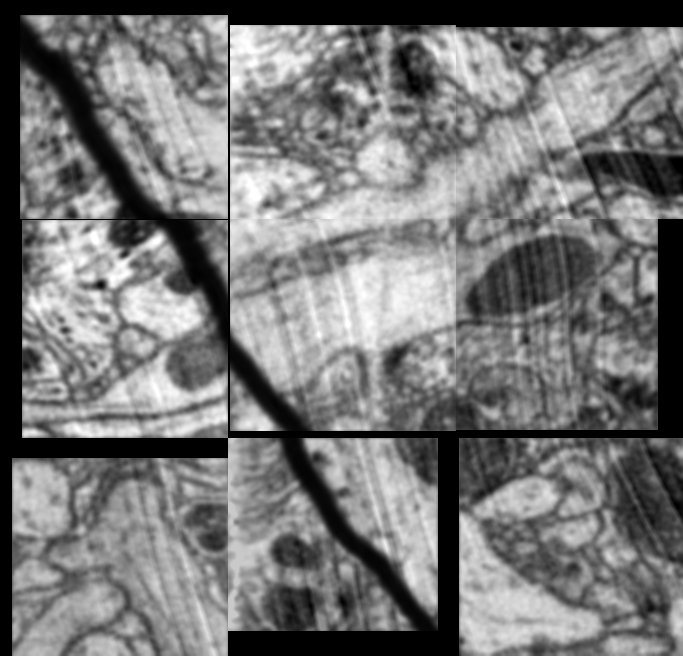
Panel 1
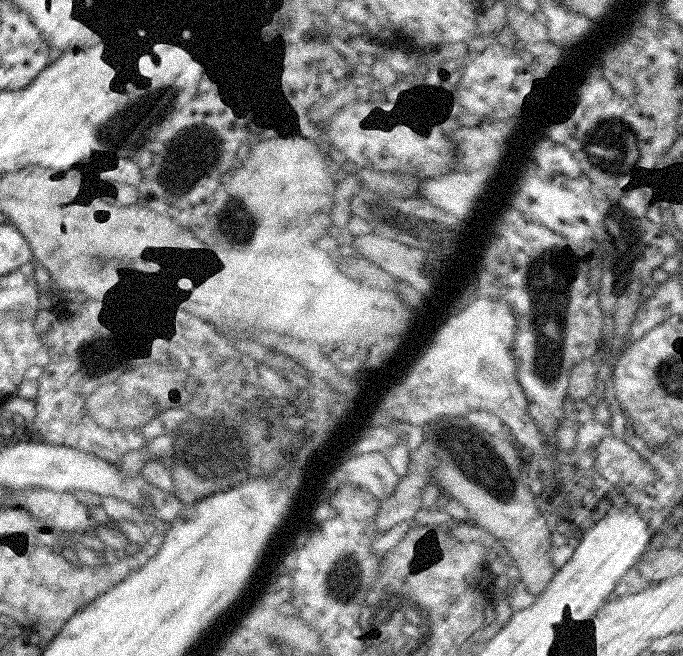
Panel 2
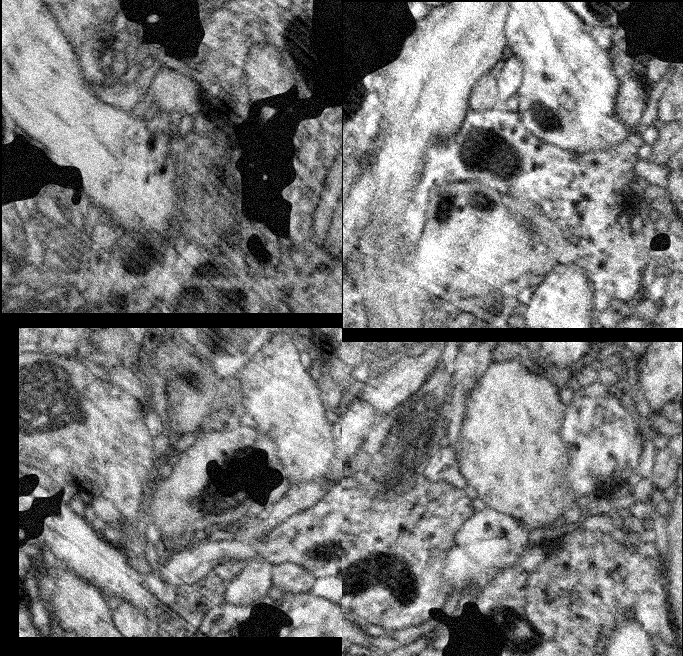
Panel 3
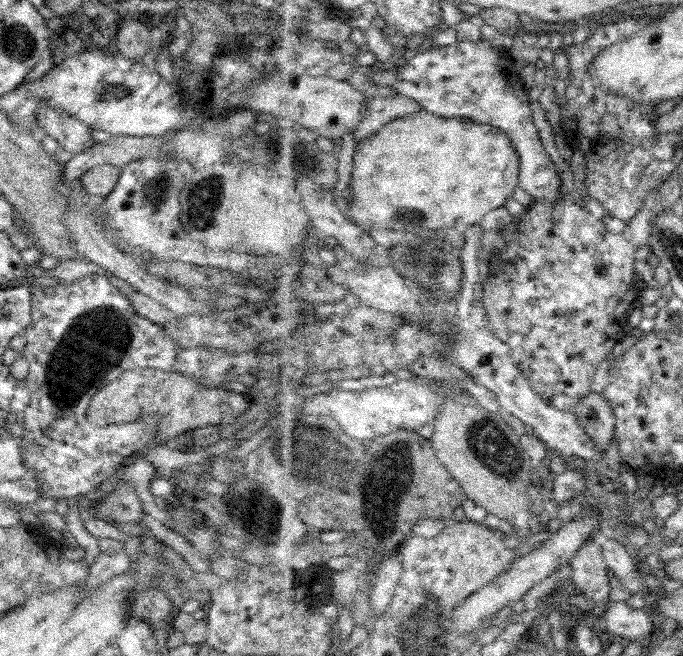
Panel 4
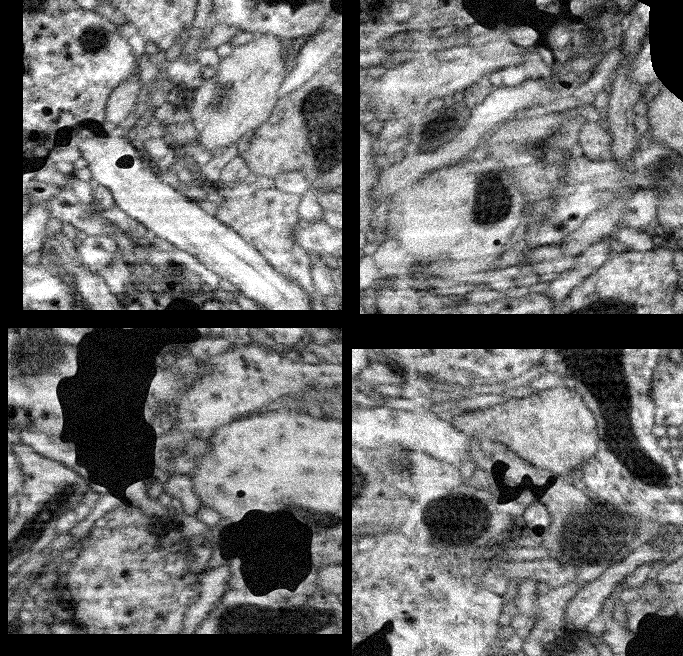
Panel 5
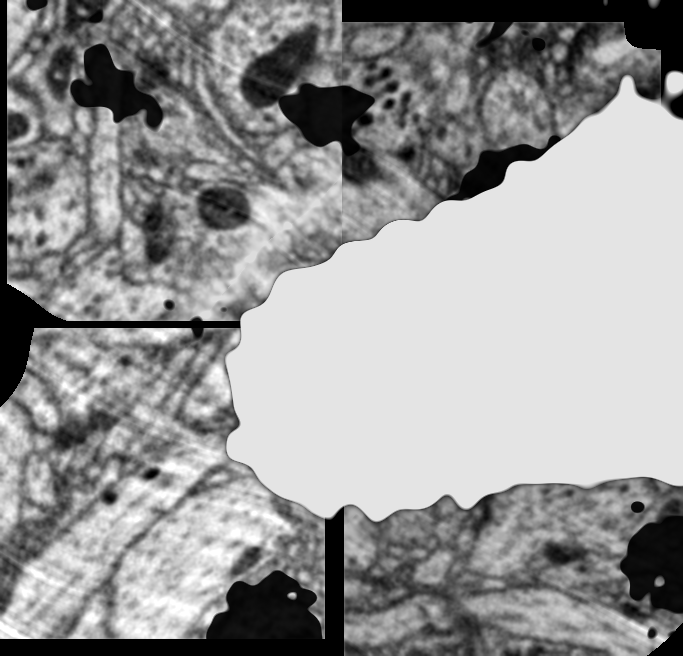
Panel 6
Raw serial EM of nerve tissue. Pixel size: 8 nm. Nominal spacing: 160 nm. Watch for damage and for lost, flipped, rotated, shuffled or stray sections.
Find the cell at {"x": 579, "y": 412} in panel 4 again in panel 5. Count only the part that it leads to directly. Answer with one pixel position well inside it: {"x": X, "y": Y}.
{"x": 119, "y": 102}

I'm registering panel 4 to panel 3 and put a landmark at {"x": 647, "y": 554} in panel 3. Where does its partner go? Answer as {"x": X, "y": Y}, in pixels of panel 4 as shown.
{"x": 572, "y": 35}

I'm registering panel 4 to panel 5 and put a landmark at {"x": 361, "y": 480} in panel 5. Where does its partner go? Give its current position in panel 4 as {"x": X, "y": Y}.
{"x": 346, "y": 468}

